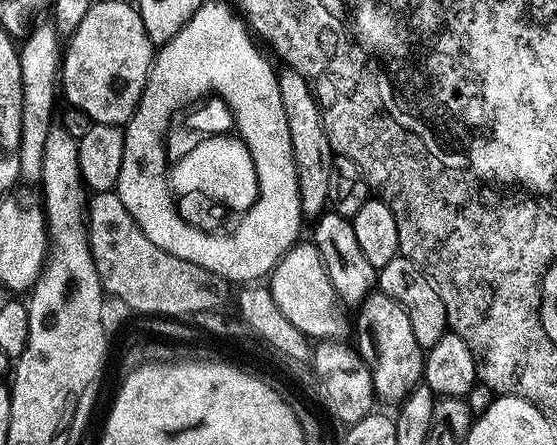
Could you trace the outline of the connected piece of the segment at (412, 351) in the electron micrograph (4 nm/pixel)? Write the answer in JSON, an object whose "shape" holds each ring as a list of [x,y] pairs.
{"shape":[[[373,291],[362,301],[358,312],[357,351],[365,363],[370,365],[374,395],[379,401],[397,405],[409,396],[424,380],[424,349],[412,334],[412,322],[400,302],[388,298],[388,294]]]}

